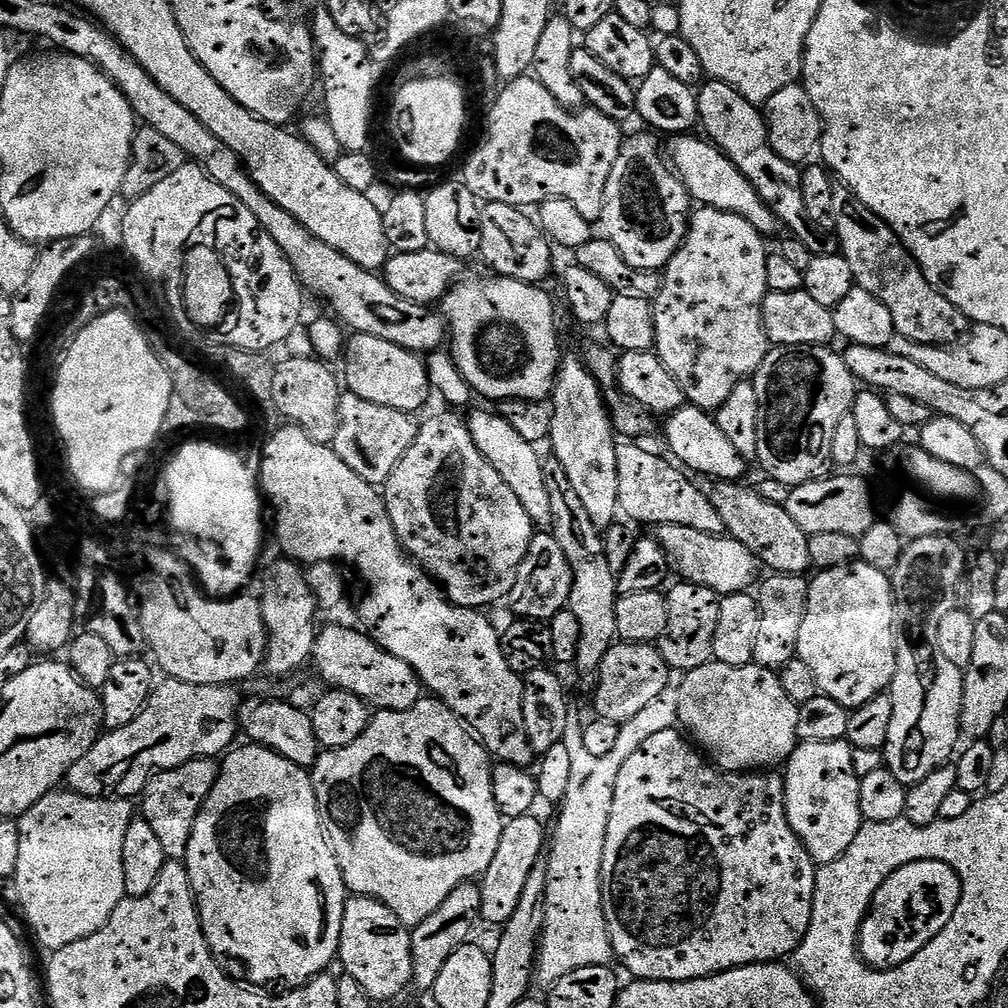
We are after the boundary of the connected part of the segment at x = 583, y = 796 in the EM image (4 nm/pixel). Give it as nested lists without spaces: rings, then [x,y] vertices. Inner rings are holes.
[[[671,668],[666,690],[661,690],[634,718],[620,725],[618,742],[602,758],[586,751],[582,742],[584,724],[570,714],[566,718],[566,734],[562,743],[570,753],[570,783],[564,803],[559,805],[560,821],[556,824],[554,840],[546,854],[548,881],[546,882],[546,922],[540,936],[540,950],[536,957],[535,979],[545,986],[557,984],[566,974],[586,966],[611,965],[614,960],[608,923],[604,917],[602,898],[602,854],[606,850],[606,826],[610,826],[610,806],[614,806],[614,782],[622,762],[646,742],[646,738],[678,724],[678,691],[684,677],[682,670]]]

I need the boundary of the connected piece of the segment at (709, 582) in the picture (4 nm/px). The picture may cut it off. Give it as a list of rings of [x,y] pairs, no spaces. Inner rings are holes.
[[[661,524],[655,529],[654,538],[664,547],[664,553],[670,557],[675,571],[676,568],[680,571],[681,581],[706,586],[717,592],[721,598],[739,592],[748,592],[751,584],[757,583],[762,572],[762,565],[755,554],[746,550],[742,542],[727,534],[715,536],[702,534],[702,530],[690,530],[690,526]],[[756,575],[758,575],[757,580]]]

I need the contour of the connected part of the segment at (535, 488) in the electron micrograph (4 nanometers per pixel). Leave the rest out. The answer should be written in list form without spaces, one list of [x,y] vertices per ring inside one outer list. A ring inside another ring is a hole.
[[[499,411],[476,412],[473,416],[467,417],[470,438],[474,438],[474,446],[502,474],[502,482],[518,494],[526,514],[530,514],[533,525],[548,530],[552,527],[552,507],[550,506],[550,490],[546,490],[546,478],[544,477],[544,460],[539,456],[537,445],[526,442],[506,418],[500,416]]]

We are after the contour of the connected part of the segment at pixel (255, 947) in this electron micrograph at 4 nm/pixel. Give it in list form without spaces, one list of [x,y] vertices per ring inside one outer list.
[[[249,743],[247,747],[233,747],[223,757],[224,764],[222,760],[214,786],[194,822],[194,830],[188,843],[186,867],[190,874],[192,893],[196,896],[196,908],[200,911],[200,925],[204,931],[208,949],[221,961],[232,960],[226,964],[227,971],[237,974],[236,972],[240,972],[244,968],[245,974],[248,975],[247,983],[252,986],[264,986],[260,984],[299,986],[313,980],[315,976],[327,973],[330,960],[338,956],[344,904],[350,898],[350,893],[347,886],[344,885],[344,875],[338,866],[336,855],[332,852],[332,845],[329,844],[328,837],[324,834],[324,823],[320,821],[320,811],[311,775],[305,769],[294,766],[294,762],[286,762],[286,758],[274,754],[269,748],[261,748],[260,745],[253,743]]]

